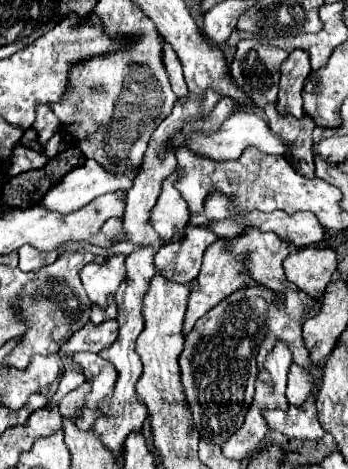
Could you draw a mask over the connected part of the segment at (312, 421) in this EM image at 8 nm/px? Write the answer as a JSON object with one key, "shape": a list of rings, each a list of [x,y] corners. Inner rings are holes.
{"shape":[[[312,395],[300,409],[288,407],[288,411],[268,411],[268,425],[286,435],[288,439],[298,439],[298,441],[320,439],[324,435],[324,429],[320,427],[314,413]]]}

